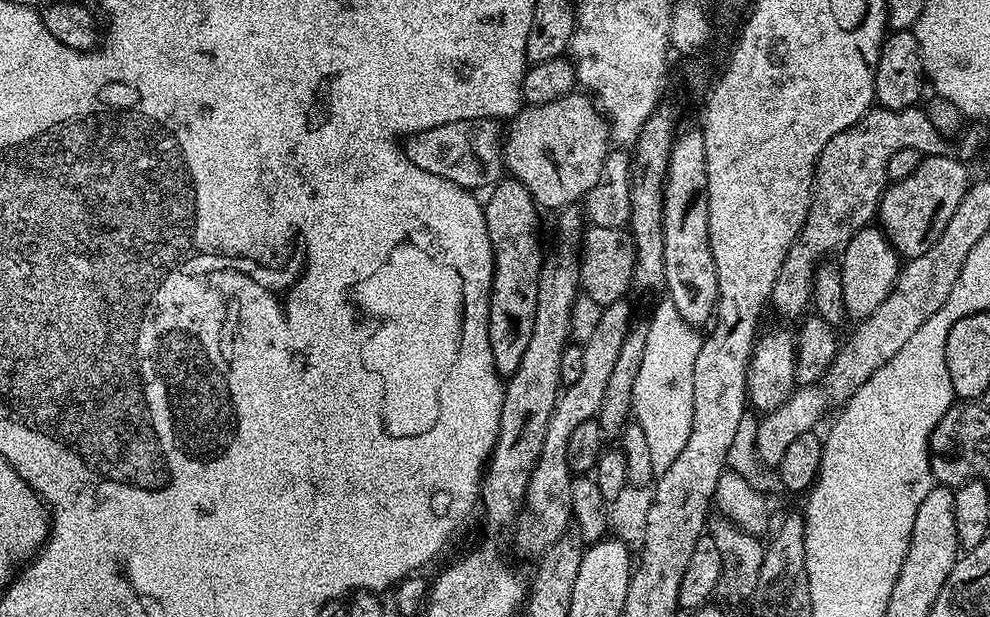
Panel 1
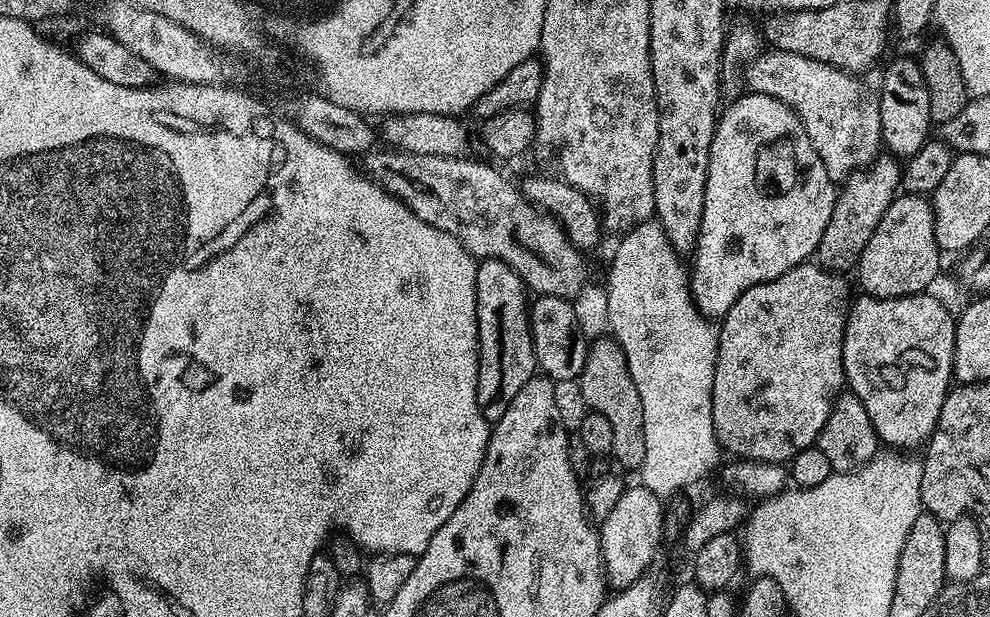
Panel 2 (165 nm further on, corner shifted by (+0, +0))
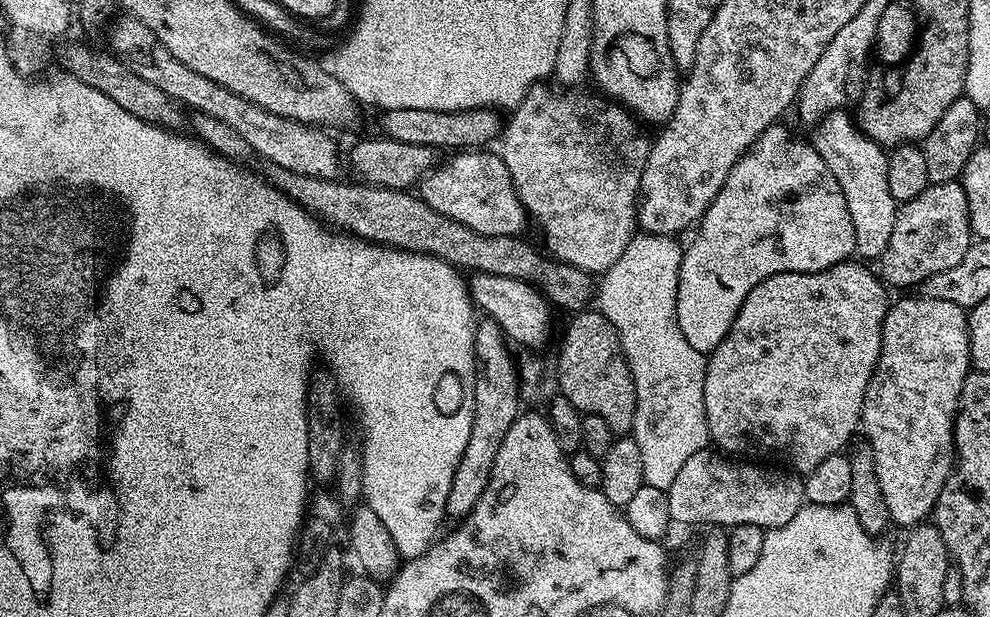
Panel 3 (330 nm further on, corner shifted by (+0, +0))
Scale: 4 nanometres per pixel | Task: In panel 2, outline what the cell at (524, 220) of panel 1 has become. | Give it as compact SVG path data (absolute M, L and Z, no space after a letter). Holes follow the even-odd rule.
M482 260L476 264L476 335L478 336L478 342L480 343L480 365L478 366L478 406L482 410L484 417L486 417L489 422L494 422L498 418L502 418L502 414L506 414L506 406L510 406L510 402L514 402L514 394L518 394L518 390L522 390L522 386L526 386L526 382L530 382L530 378L537 375L538 372L536 355L534 354L534 342L532 341L530 292L529 289L524 286L524 279L502 260Z

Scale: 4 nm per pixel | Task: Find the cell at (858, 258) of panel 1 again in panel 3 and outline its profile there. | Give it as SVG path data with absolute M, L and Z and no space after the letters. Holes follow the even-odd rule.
M951 180L929 184L926 190L922 190L922 194L918 194L918 198L899 205L894 234L890 234L890 242L880 256L878 272L885 285L893 289L912 290L923 280L930 278L930 274L958 266L958 262L966 258L973 243L974 233L963 183Z

